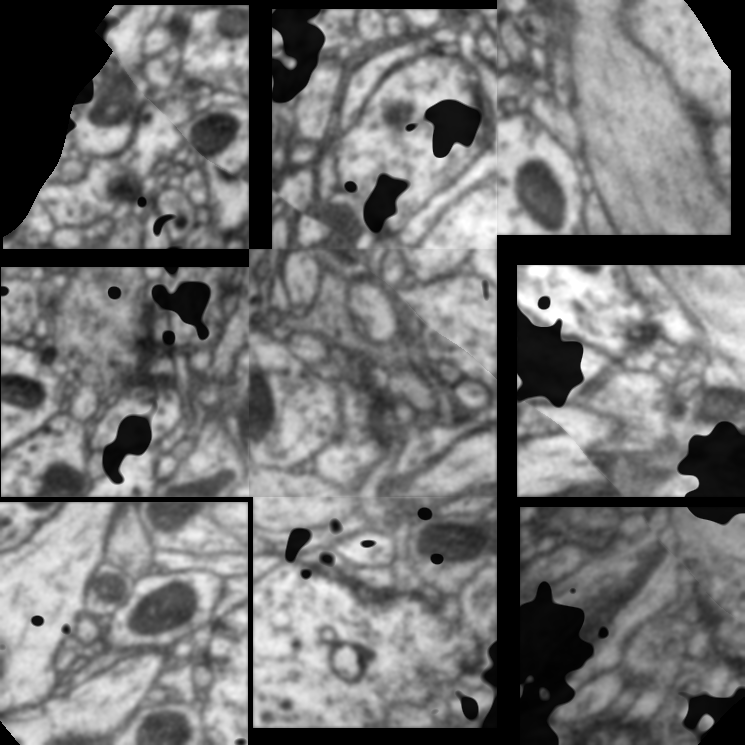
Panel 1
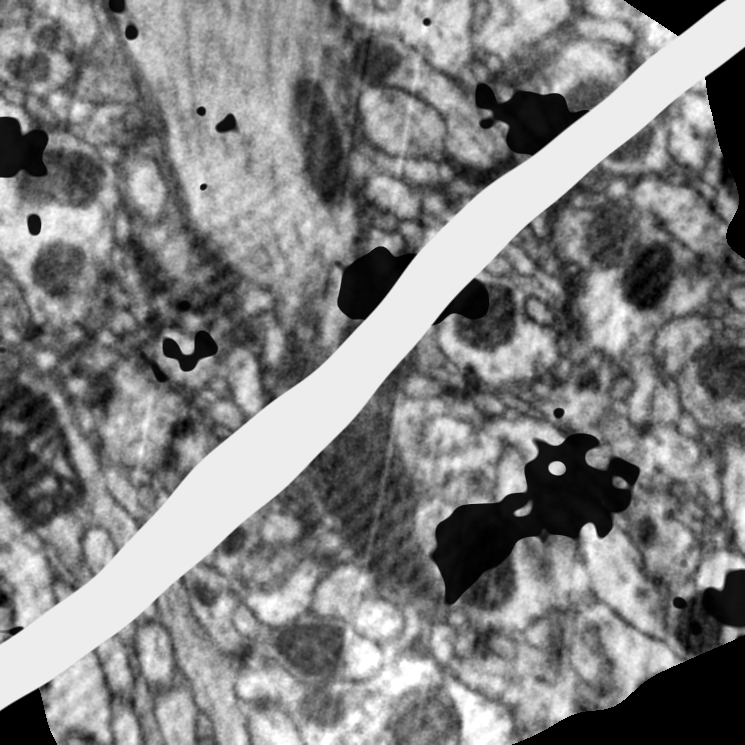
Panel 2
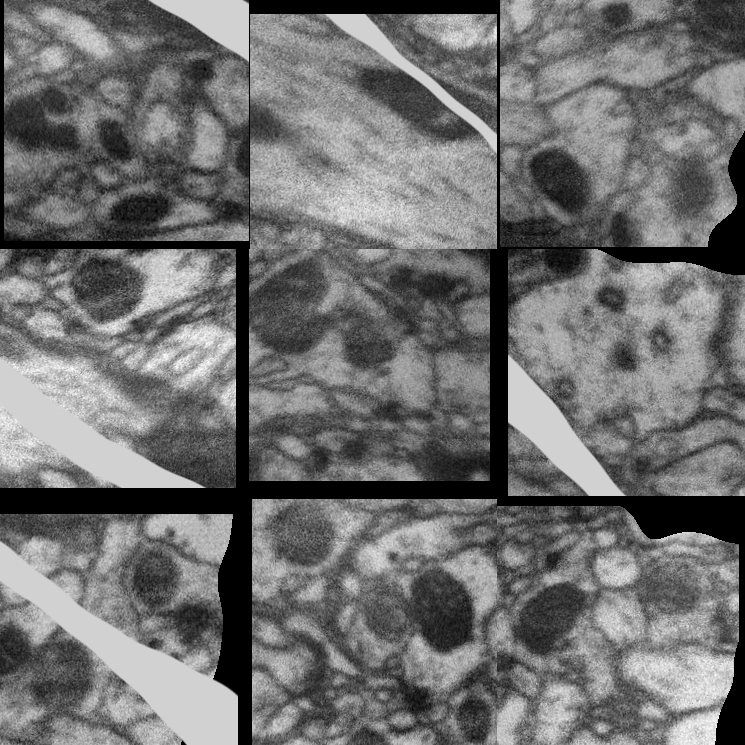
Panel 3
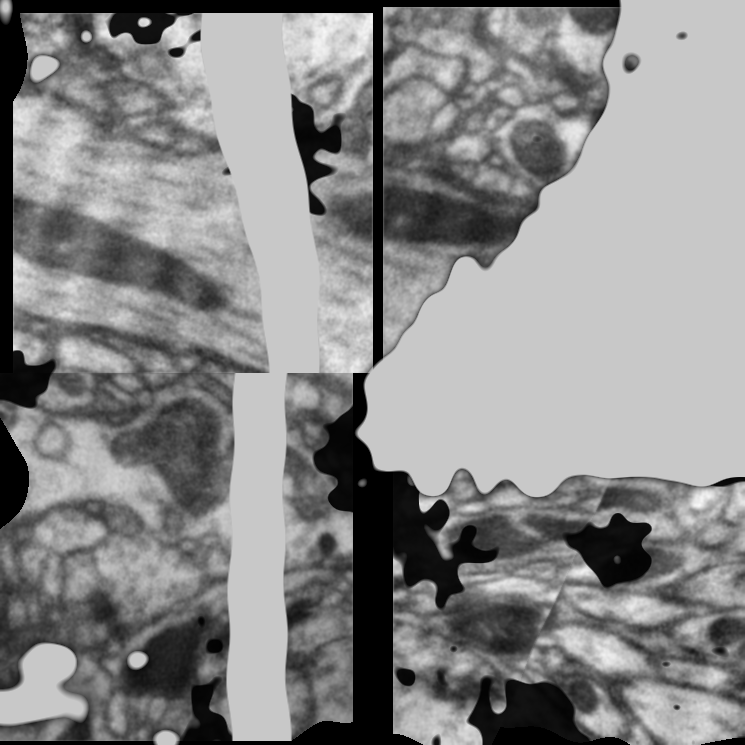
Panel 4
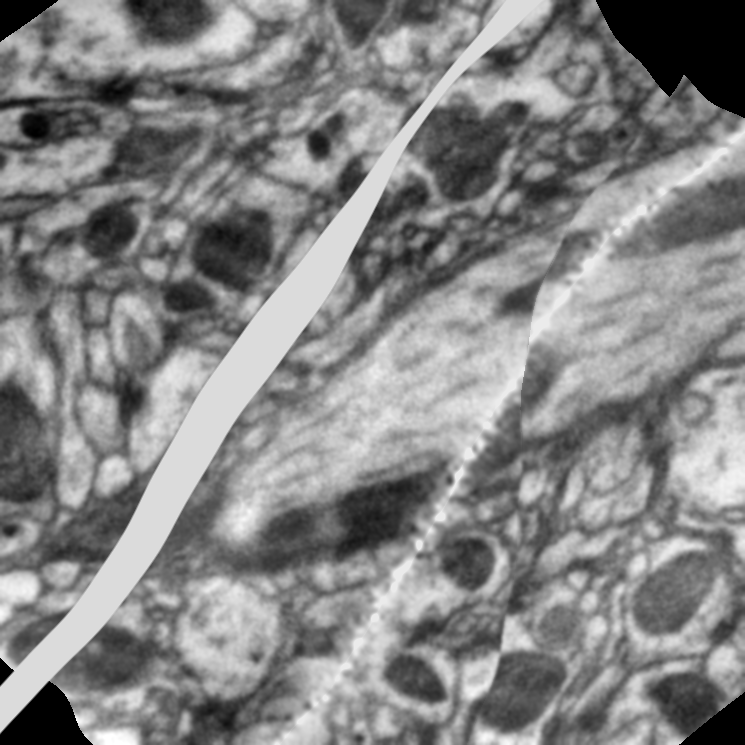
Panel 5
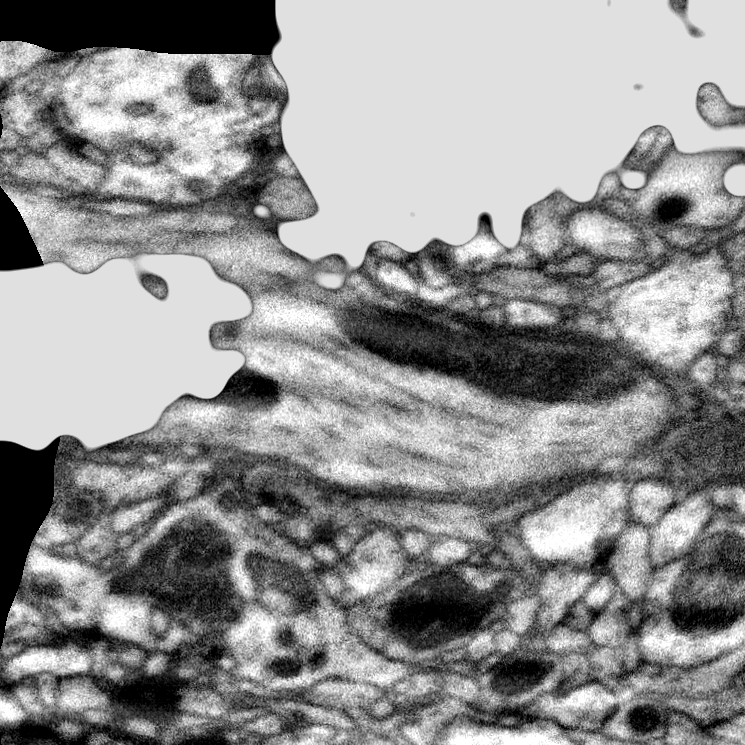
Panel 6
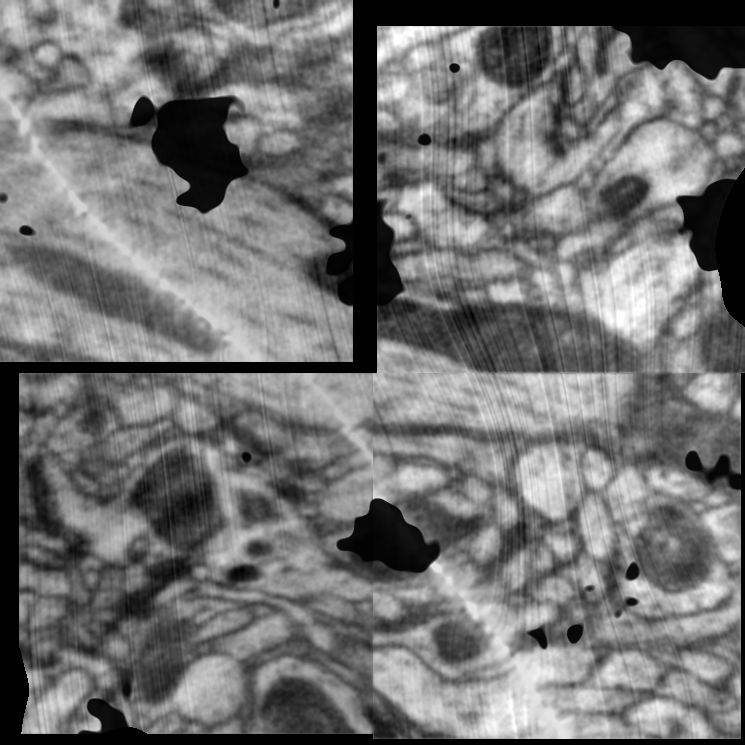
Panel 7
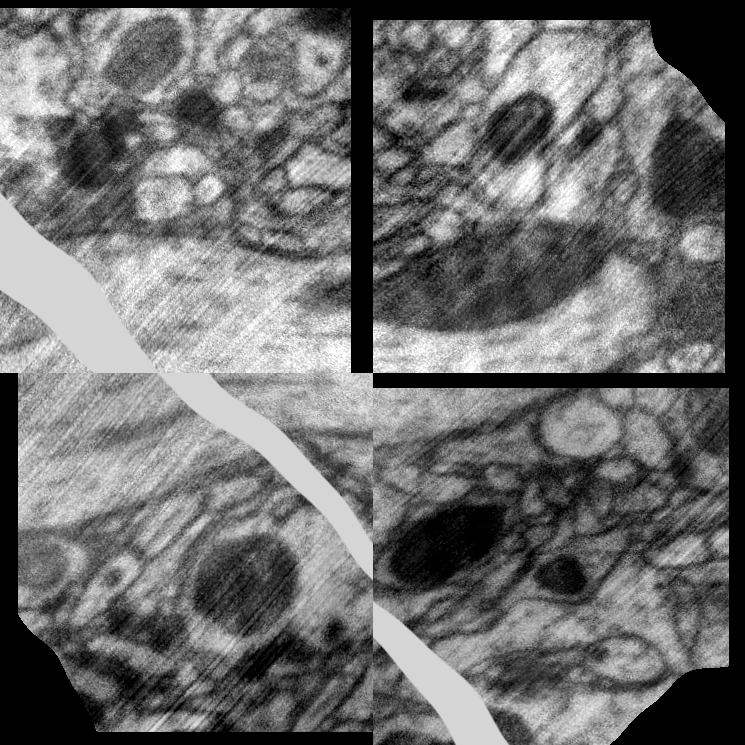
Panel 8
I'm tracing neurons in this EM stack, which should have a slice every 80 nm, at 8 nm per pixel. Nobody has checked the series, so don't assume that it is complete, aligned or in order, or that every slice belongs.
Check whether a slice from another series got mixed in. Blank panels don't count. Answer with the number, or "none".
1

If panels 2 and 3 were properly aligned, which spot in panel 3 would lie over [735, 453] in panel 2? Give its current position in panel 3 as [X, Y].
[603, 659]

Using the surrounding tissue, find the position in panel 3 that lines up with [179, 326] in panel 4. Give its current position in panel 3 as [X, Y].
[294, 196]

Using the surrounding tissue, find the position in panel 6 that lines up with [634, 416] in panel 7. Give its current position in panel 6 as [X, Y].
[700, 446]

